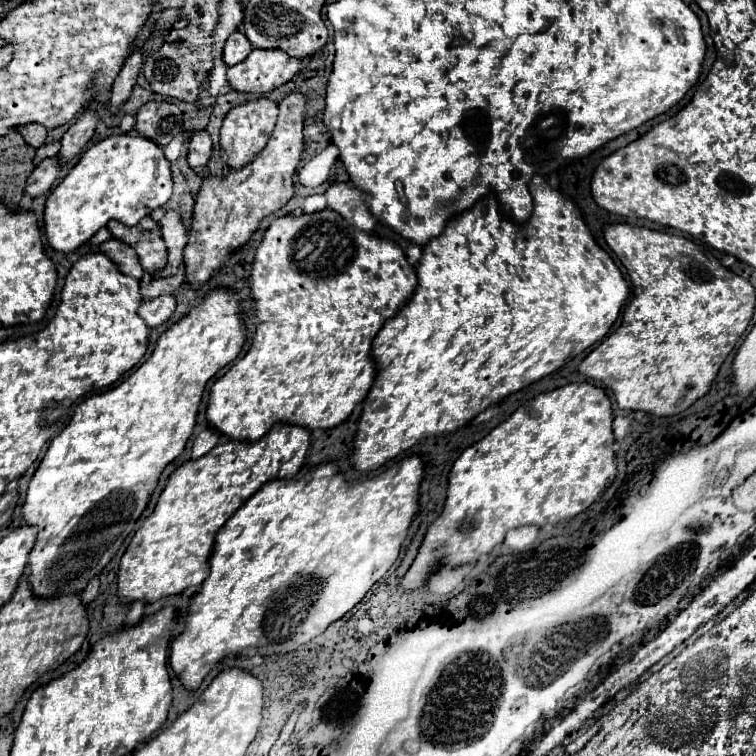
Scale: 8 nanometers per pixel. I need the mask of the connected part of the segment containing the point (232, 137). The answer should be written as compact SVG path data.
M267 98L231 108L231 112L227 114L221 126L221 152L225 152L227 156L227 166L239 170L251 164L253 158L267 146L275 124L277 124L277 104Z

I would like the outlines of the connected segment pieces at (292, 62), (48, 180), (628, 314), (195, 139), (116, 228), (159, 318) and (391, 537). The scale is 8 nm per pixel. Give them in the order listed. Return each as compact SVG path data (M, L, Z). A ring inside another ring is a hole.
M253 50L243 62L227 68L227 82L237 92L249 92L249 94L267 94L285 82L289 82L299 72L301 60L291 58L289 54L283 54L283 50Z
M47 158L47 160L43 160L43 162L33 170L33 174L29 176L27 186L25 186L25 192L27 192L31 198L43 196L43 194L55 184L55 180L59 178L59 174L61 174L61 166L59 166L59 160L57 160L57 158Z
M609 224L603 228L603 238L627 268L633 298L623 310L619 328L589 352L579 364L579 372L603 382L615 394L619 408L643 410L655 416L679 414L709 392L721 364L747 330L755 308L755 288L725 268L713 254L675 234L633 224Z
M197 130L191 140L189 140L189 156L187 156L187 162L191 168L195 166L205 166L211 158L211 138L205 130Z
M149 216L143 218L143 222L139 222L139 226L123 226L121 222L109 222L107 230L111 232L113 238L129 244L137 252L137 258L139 258L145 272L155 274L155 272L165 268L165 264L167 264L167 248L165 248L165 242L161 238L161 230L159 230L159 226L157 226L157 222L153 218L149 218Z
M159 296L155 300L145 300L137 312L149 328L157 328L167 322L175 312L175 296Z
M413 456L413 458L405 458L397 464L393 464L391 468L387 468L385 472L381 472L375 478L363 480L357 486L349 486L337 472L335 464L323 464L317 466L315 470L307 472L301 478L295 480L271 480L267 482L257 494L253 494L243 508L239 508L217 532L215 544L213 544L213 552L209 558L209 576L203 580L199 592L193 596L191 604L189 604L189 614L187 614L187 624L185 630L173 640L171 644L171 668L173 672L179 676L181 684L185 688L189 688L191 692L197 690L203 682L203 678L211 672L211 668L215 664L219 664L225 656L229 654L239 654L239 656L273 656L273 654L287 654L297 650L301 644L307 644L309 640L313 640L315 636L323 634L335 620L343 618L355 604L359 604L363 600L363 596L367 594L367 590L391 568L391 564L397 560L401 544L407 536L407 528L411 526L417 508L419 508L419 482L423 476L423 458Z

